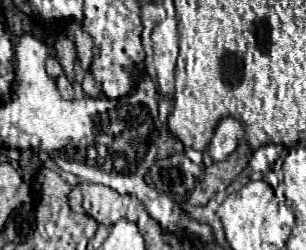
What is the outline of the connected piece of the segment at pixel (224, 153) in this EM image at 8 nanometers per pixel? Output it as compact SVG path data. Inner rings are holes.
M223 118L215 128L215 136L207 146L207 152L215 162L225 160L237 148L241 138L243 138L241 122L237 122L235 118Z

